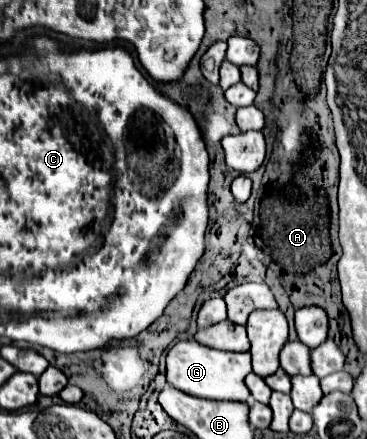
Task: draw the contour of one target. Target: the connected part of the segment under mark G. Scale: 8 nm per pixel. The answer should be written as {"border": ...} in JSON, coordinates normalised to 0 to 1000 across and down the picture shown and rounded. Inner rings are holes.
{"border":[[[529,772],[485,777],[452,813],[452,863],[469,882],[572,913],[670,913],[681,904],[676,882],[665,877],[665,859],[687,845],[681,804],[621,804],[572,795],[561,786],[534,781]]]}

